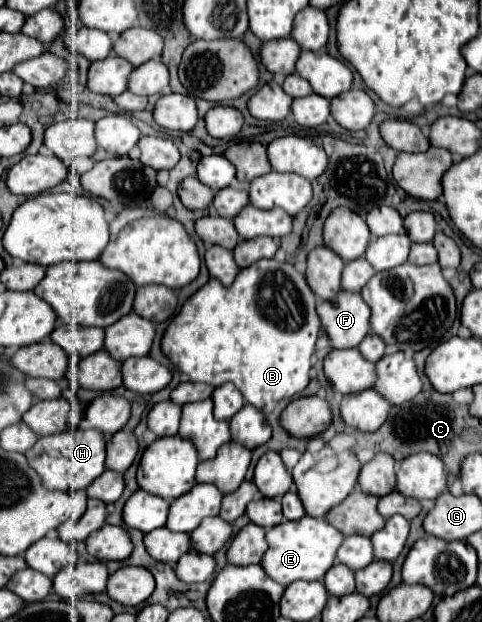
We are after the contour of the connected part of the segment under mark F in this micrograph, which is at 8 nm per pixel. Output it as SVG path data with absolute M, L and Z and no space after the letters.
M341 290L333 300L319 302L317 314L333 348L355 348L369 332L371 310L357 292Z

